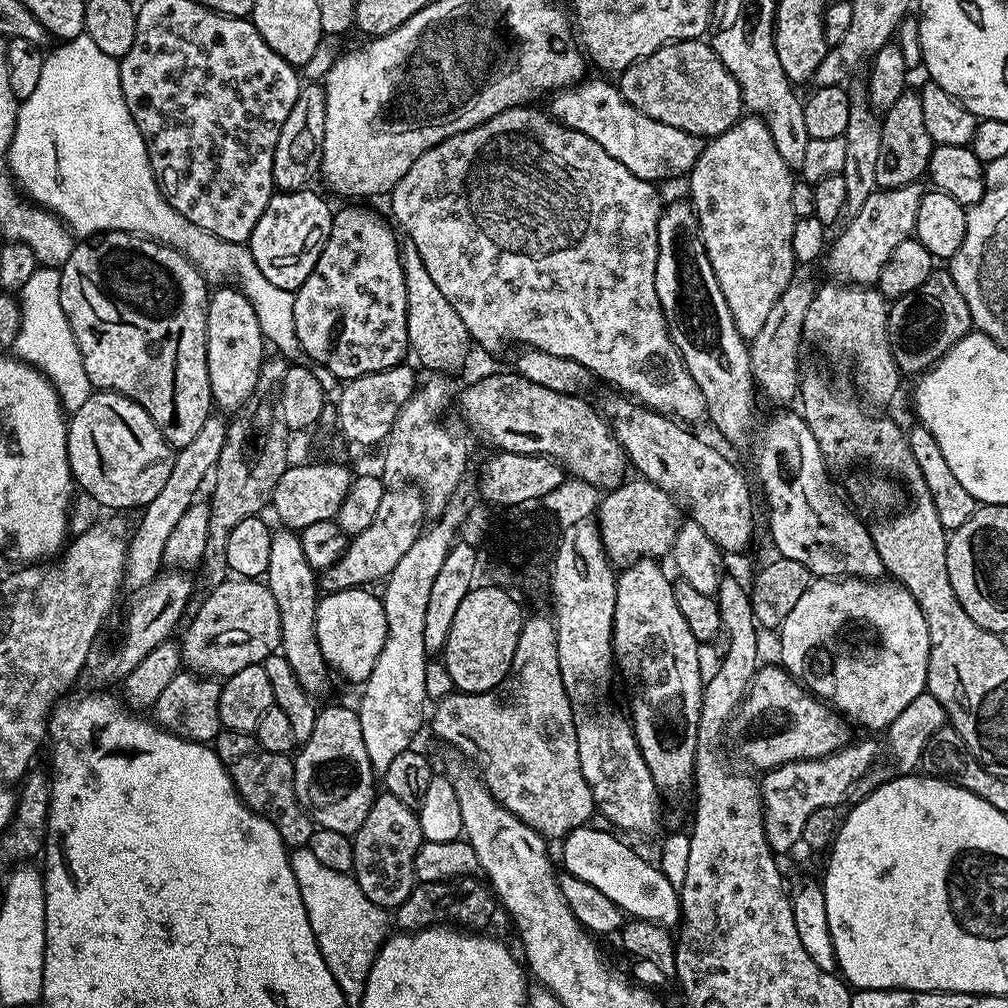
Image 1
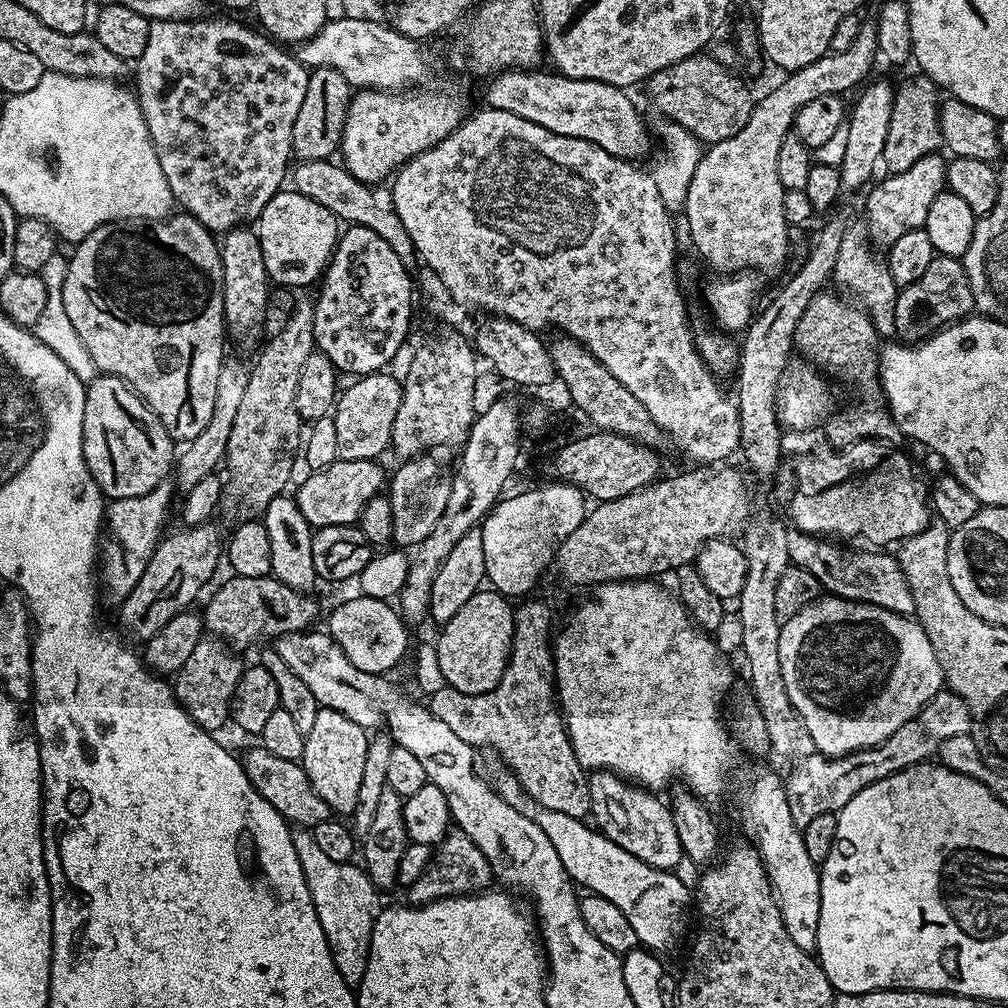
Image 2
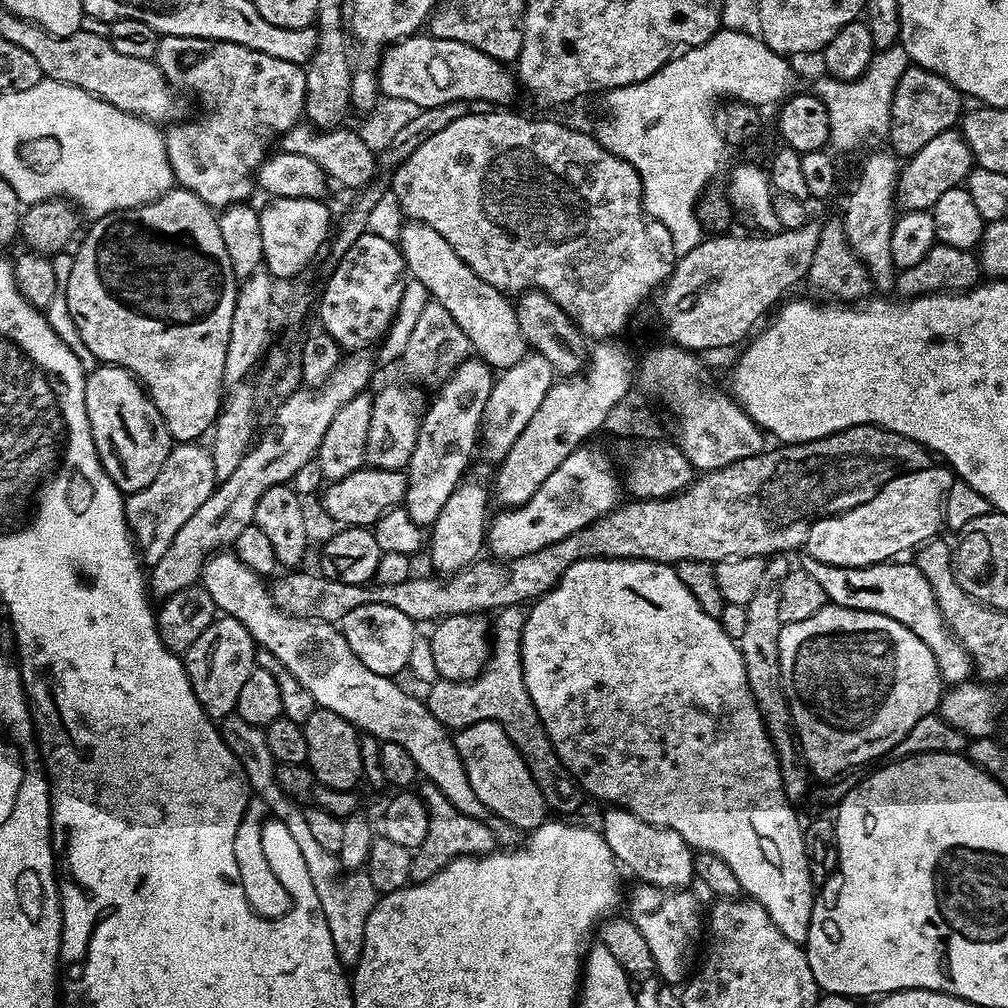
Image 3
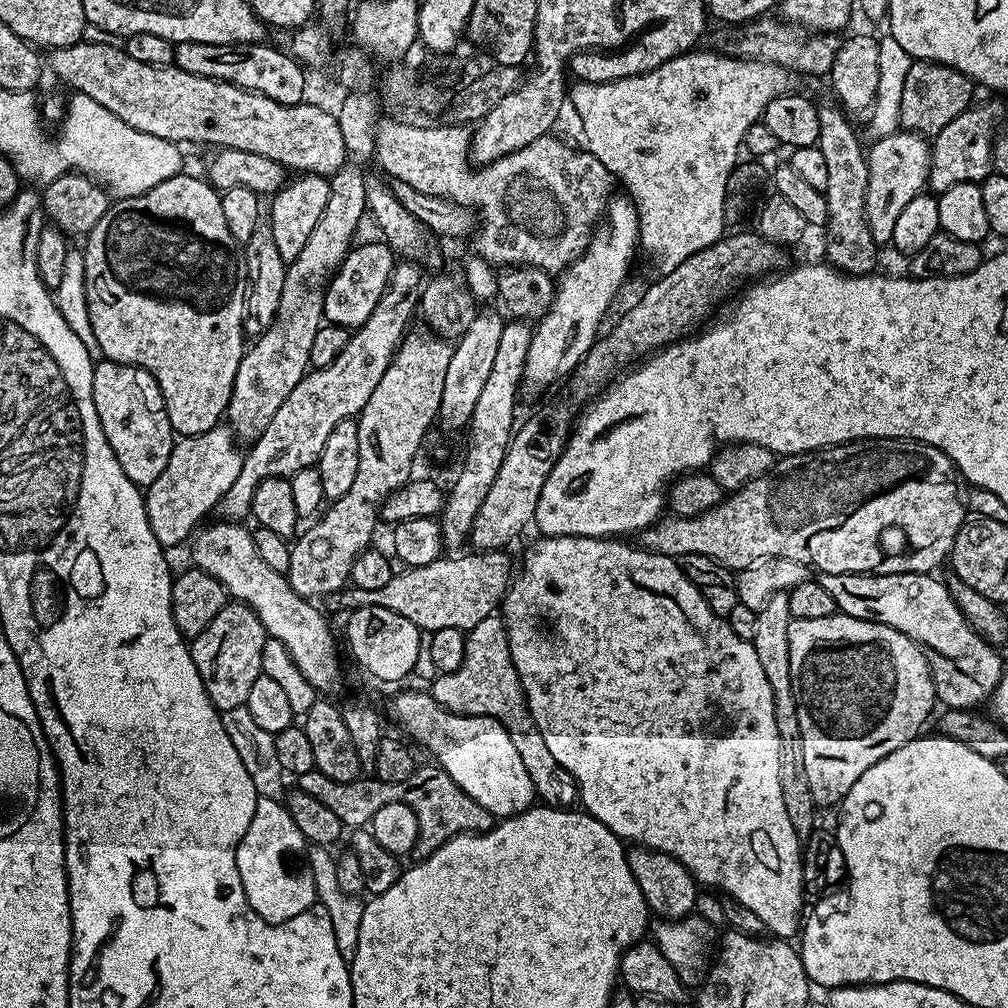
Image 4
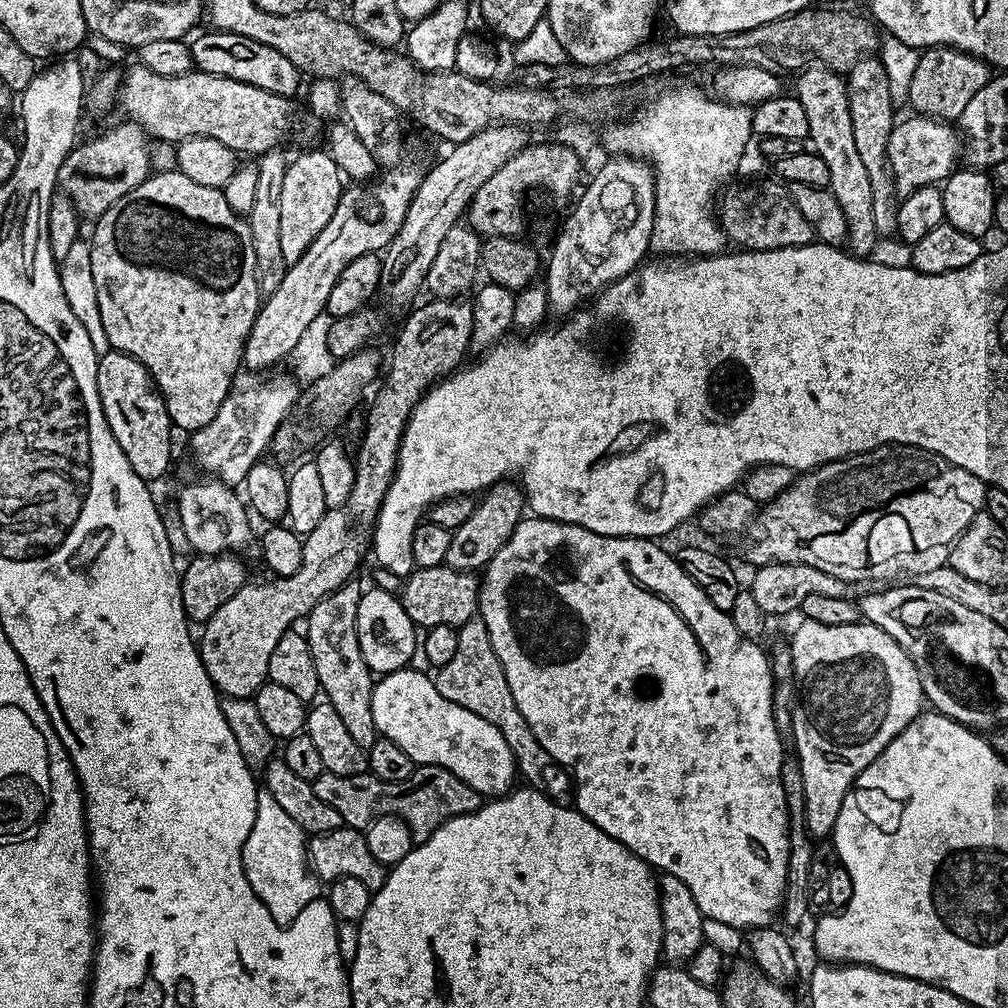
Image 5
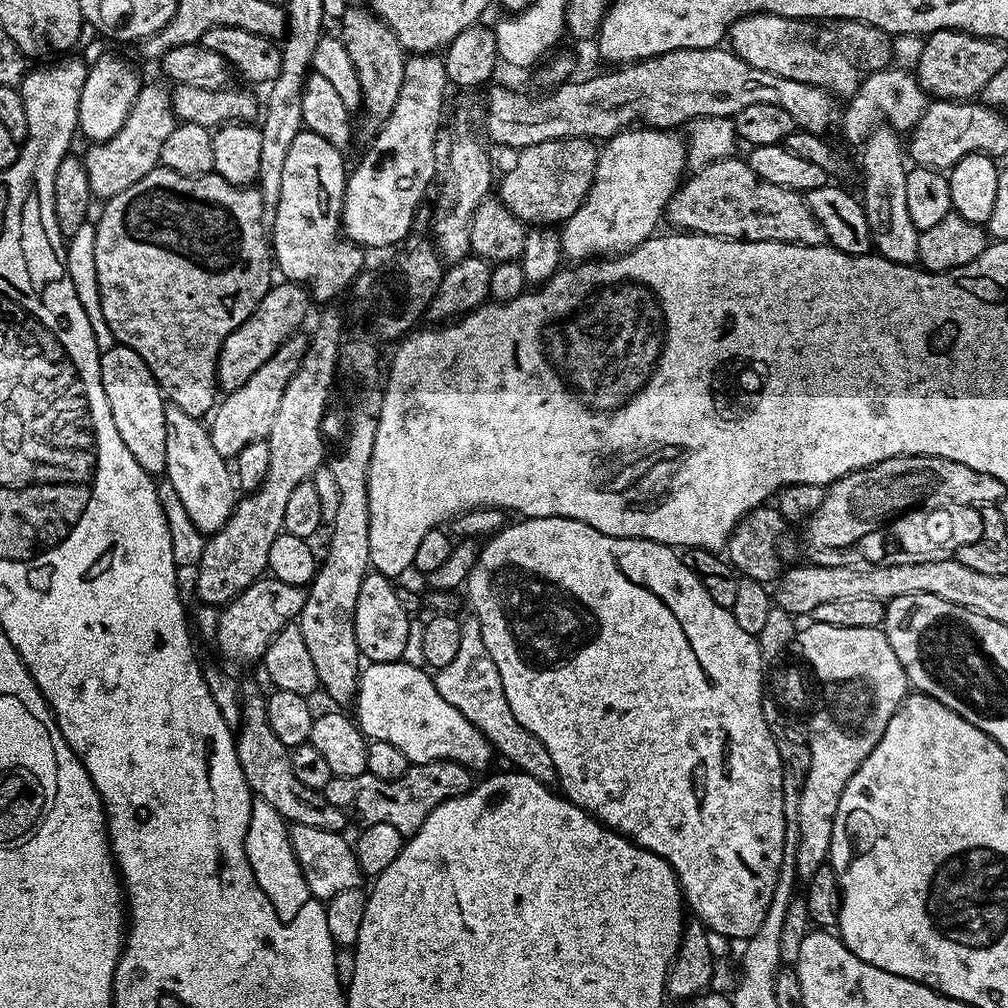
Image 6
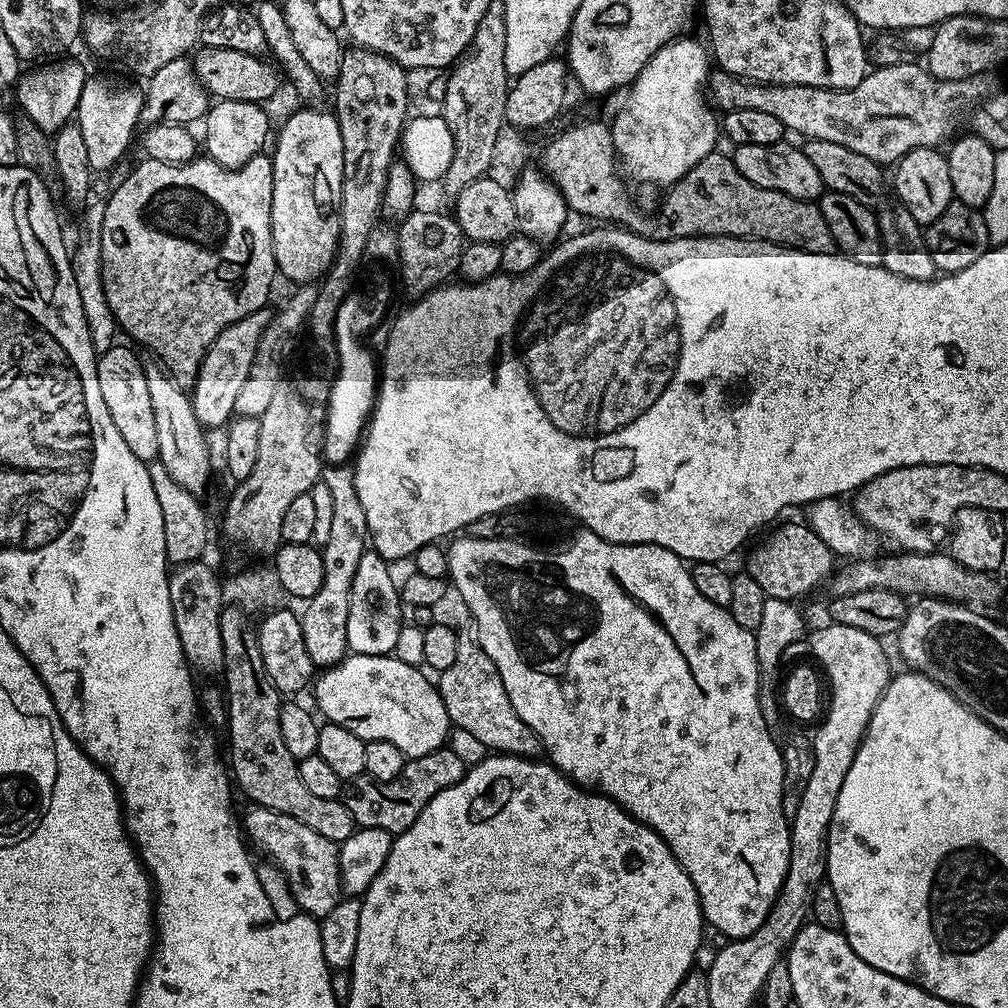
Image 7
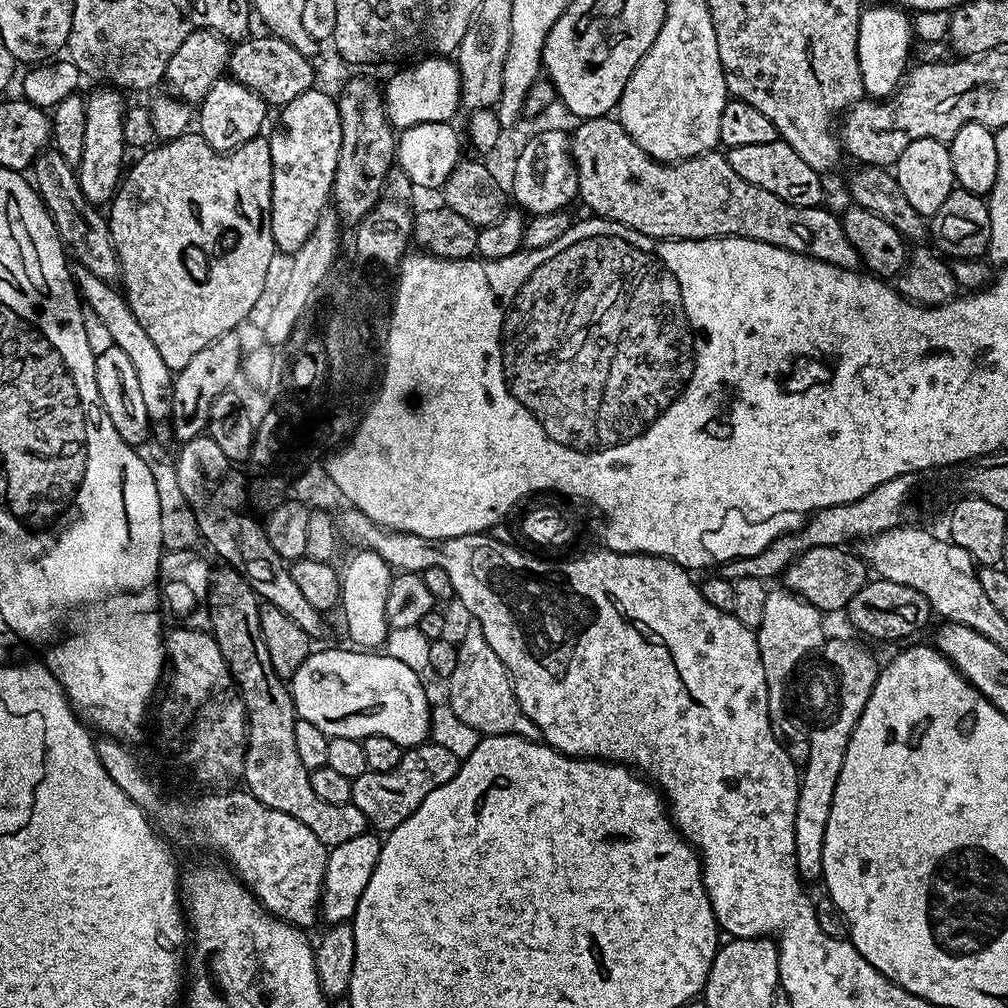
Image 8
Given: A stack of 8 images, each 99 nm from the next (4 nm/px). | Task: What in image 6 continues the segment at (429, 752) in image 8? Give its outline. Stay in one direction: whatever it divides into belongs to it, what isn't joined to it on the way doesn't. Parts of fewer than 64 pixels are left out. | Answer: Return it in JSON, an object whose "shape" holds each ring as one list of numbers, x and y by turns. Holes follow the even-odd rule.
{"shape":[[440,760,412,764,397,780,374,778,374,774,369,772,357,776,333,776,322,791,349,821,356,823,357,820,360,826,386,822,407,838,420,829,422,822,426,822,428,815,442,802,469,792,474,783,472,776,473,773,463,764]]}

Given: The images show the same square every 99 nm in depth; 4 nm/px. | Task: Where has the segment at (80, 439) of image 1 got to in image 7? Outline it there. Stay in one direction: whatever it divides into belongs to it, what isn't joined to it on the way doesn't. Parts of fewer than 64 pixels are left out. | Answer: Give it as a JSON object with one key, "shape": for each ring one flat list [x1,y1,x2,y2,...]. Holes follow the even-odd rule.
{"shape":[[114,346,110,350,99,353,96,362,98,390,102,390,106,410,110,410,110,418,114,426,118,426,118,434,122,434,122,442,130,446,130,454,149,462,157,459,160,451,158,450,158,426,154,423,154,409,150,407,150,393,146,387,144,364,130,349,120,347]]}

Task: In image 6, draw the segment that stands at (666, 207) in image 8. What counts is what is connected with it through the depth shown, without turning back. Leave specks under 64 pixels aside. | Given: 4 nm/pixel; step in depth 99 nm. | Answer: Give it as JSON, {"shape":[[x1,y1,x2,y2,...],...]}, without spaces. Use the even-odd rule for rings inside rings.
{"shape":[[582,136,558,138,550,142,538,142,538,146,526,146,518,151,518,162,510,173,501,175,498,180,498,199,504,203,506,210,523,220,528,226,560,226,565,220,582,206,585,196,588,195,594,170,598,148,591,139],[725,158,715,160,693,171,677,188,676,193,668,199,666,220,673,224,673,229,683,230,697,236,717,236,723,240,749,240,750,242,782,242,783,244,805,244,818,246,825,243,822,222,810,214,807,199,794,190,786,190,782,186,774,186,774,182,766,182,750,170,747,159]]}

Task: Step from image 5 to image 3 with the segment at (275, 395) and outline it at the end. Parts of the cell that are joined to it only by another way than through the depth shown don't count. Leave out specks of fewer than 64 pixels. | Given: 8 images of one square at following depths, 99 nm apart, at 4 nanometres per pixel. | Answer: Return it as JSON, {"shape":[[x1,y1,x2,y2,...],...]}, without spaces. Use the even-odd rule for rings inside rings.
{"shape":[[180,442,173,447,166,458,162,470,158,470,158,478,150,482,142,490,131,493,125,499,124,513,128,519,128,529,145,565,151,566,170,550,170,542,174,542,174,534,182,530,182,525,194,515,194,510,210,498,210,494,218,487,214,474,212,453,200,442]]}

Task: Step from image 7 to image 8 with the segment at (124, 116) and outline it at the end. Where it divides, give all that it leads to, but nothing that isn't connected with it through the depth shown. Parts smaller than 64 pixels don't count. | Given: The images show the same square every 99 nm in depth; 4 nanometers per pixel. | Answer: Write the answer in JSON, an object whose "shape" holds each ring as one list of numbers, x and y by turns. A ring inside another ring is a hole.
{"shape":[[100,86,92,96,87,97,87,120,85,131,85,149,80,163,76,166,79,185,82,192,92,204,97,206,109,203,115,196,116,190,124,172,124,152,128,147,123,132,126,111,125,96,114,86]]}

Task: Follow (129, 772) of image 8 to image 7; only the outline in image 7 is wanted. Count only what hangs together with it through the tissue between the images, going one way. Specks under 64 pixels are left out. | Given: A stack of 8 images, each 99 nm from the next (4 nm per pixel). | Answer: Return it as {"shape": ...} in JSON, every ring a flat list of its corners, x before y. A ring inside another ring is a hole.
{"shape":[[249,807,249,812,242,816,242,828,247,839,257,844,265,852,267,859,275,864,288,880,288,888,296,900,296,907,301,913,322,918,338,906,342,899,340,886,340,850,330,838,322,838,310,826,290,818,290,814,278,814,269,808]]}

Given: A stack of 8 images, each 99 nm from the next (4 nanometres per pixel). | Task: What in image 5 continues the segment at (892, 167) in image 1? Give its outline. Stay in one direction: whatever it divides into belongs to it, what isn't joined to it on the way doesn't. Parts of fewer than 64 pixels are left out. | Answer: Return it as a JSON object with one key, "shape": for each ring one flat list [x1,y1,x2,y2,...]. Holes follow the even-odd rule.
{"shape":[[941,46,923,49,918,58,918,67,914,70,914,79,910,82,908,104,913,113,921,116,935,116,945,122,959,121,962,110,970,103,970,98,986,86,990,79,990,65,968,52,957,48]]}

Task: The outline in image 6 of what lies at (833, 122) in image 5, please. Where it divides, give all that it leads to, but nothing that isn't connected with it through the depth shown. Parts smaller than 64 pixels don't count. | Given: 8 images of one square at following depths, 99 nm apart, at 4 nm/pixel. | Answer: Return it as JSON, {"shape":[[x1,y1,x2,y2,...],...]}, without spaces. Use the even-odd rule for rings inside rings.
{"shape":[[753,14,735,20,728,29,727,39,730,41,731,51,754,66,772,68,774,64,775,71,781,72,786,78,794,78,794,82,806,82,816,88,825,88,836,98,851,98,860,88,862,79,862,73,852,63,851,56,839,47,823,48,820,44,800,40,804,36,804,28,801,21,787,20,785,16],[772,47,780,48,776,52,776,64,768,57,768,48]]}

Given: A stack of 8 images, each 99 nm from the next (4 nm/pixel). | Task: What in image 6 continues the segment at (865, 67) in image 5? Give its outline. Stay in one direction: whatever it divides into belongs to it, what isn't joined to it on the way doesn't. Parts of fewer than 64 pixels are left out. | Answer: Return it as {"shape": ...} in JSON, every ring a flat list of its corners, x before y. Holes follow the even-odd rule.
{"shape":[[887,126,875,128,862,145,860,168,864,171,864,196,862,203,866,214,866,226,870,226,870,238,875,255,886,258,895,264,915,265,918,261,919,230,910,222,910,209,906,203,906,178,910,168,906,163,906,148,901,137]]}

